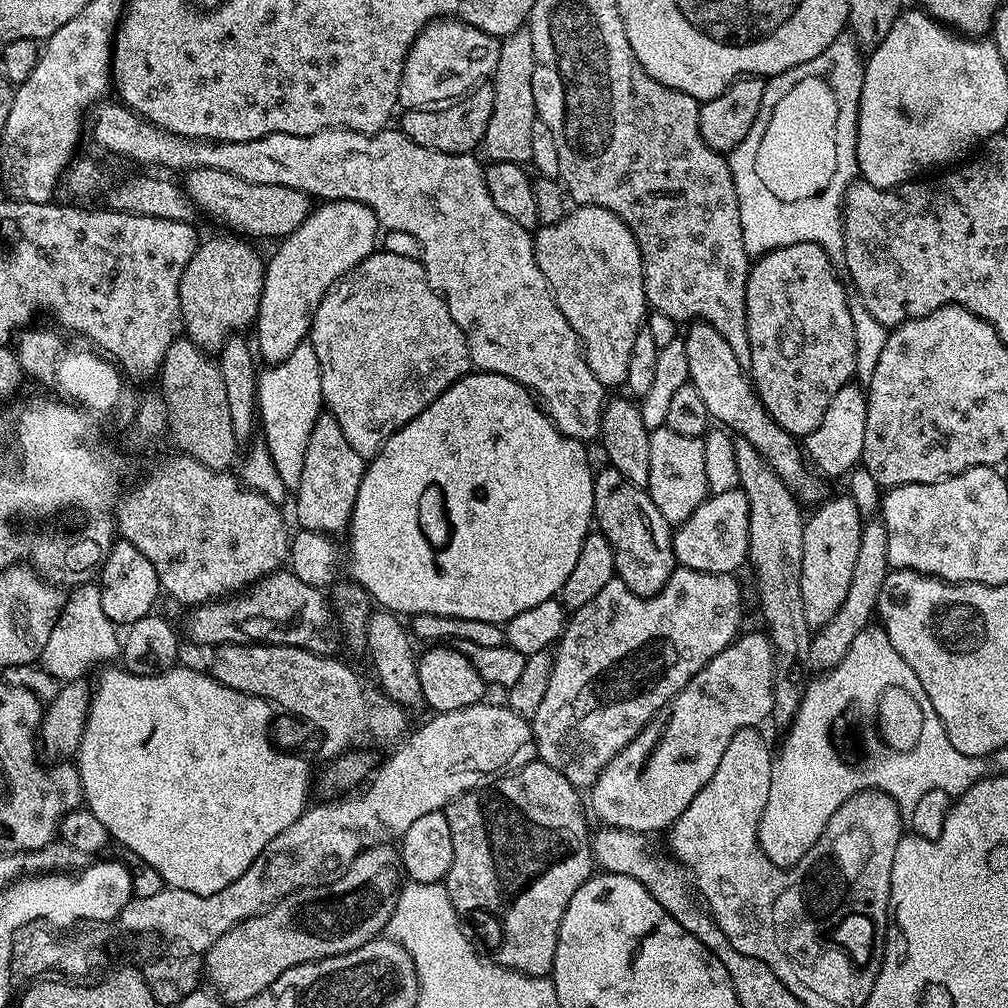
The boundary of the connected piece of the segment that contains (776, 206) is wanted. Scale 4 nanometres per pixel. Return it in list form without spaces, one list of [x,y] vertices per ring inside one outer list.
[[[841,34],[818,58],[810,58],[810,62],[802,62],[765,83],[762,106],[754,126],[750,126],[750,134],[728,156],[742,218],[742,242],[749,257],[759,258],[782,246],[810,242],[826,250],[833,268],[844,268],[842,209],[848,187],[858,176],[856,123],[863,81],[862,49],[851,35]]]

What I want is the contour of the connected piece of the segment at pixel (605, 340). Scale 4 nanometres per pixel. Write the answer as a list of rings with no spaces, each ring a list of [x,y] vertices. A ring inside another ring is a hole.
[[[582,204],[558,222],[537,227],[532,245],[538,270],[552,287],[558,310],[580,339],[594,378],[605,389],[626,385],[634,338],[645,327],[648,300],[644,296],[644,267],[634,234],[610,210]]]

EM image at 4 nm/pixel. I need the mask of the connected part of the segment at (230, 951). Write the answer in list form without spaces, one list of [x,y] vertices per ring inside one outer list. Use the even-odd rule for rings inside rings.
[[[387,843],[377,844],[375,848],[359,852],[335,878],[315,886],[299,888],[256,916],[251,916],[249,920],[235,924],[230,931],[218,938],[218,942],[211,944],[207,952],[203,953],[202,964],[206,969],[207,983],[209,980],[213,984],[209,985],[225,1005],[239,1006],[242,1002],[253,1000],[288,968],[310,964],[314,960],[325,960],[327,956],[349,952],[377,939],[387,929],[390,914],[396,905],[398,889],[402,884],[402,876],[398,871],[397,849],[388,847]]]

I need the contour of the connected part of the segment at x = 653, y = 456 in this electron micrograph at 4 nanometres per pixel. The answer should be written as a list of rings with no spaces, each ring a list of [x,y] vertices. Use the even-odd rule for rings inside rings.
[[[653,428],[650,432],[650,478],[646,489],[654,506],[670,526],[678,526],[708,499],[706,482],[706,450],[699,436],[674,434],[669,428]]]

